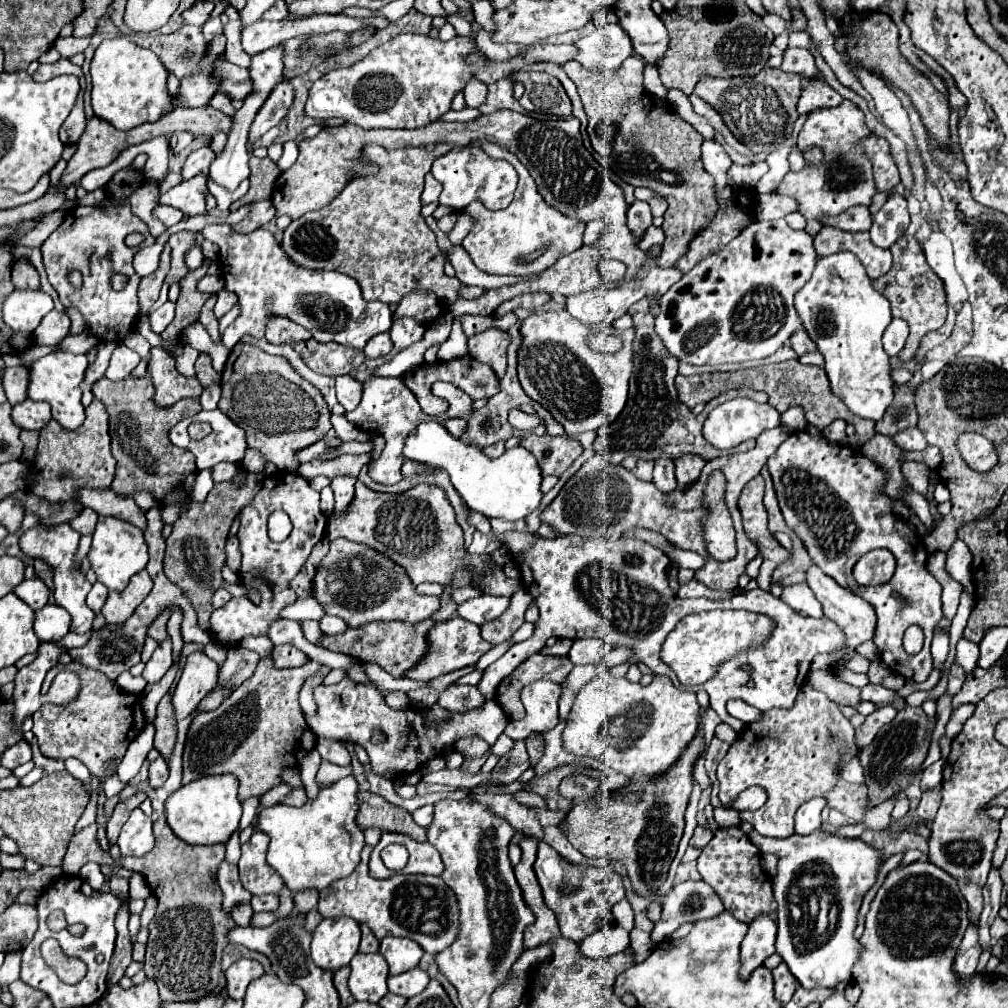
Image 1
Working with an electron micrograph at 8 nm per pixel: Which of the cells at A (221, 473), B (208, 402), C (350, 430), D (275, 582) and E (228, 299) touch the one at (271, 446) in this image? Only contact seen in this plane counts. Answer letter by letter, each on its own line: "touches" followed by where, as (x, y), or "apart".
A: apart
B: touches (219, 395)
C: touches (330, 421)
D: touches (287, 471)
E: apart

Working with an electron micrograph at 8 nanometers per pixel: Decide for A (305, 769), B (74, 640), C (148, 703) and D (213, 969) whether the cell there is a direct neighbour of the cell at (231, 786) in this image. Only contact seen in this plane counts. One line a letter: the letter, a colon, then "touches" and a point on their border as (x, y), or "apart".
A: apart
B: apart
C: apart
D: touches (184, 840)

